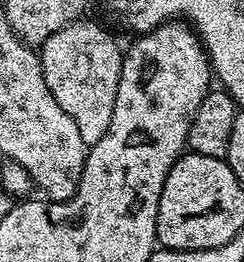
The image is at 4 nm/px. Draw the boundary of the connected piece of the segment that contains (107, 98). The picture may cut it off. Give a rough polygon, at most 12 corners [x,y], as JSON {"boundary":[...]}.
{"boundary":[[84,18],[38,55],[89,148],[108,132],[124,55]]}

